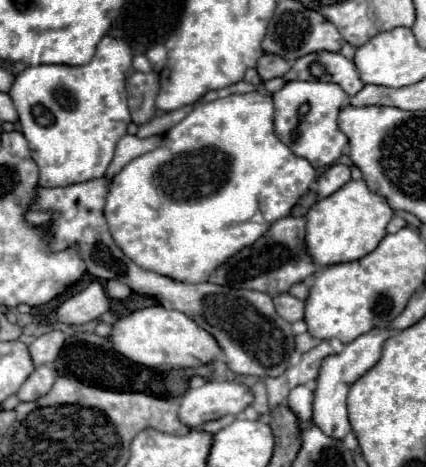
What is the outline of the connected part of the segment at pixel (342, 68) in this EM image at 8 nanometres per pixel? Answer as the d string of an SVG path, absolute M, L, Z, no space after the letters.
M315 52L299 58L285 74L285 80L321 80L339 84L349 96L355 96L363 82L355 70L355 64L337 52Z

